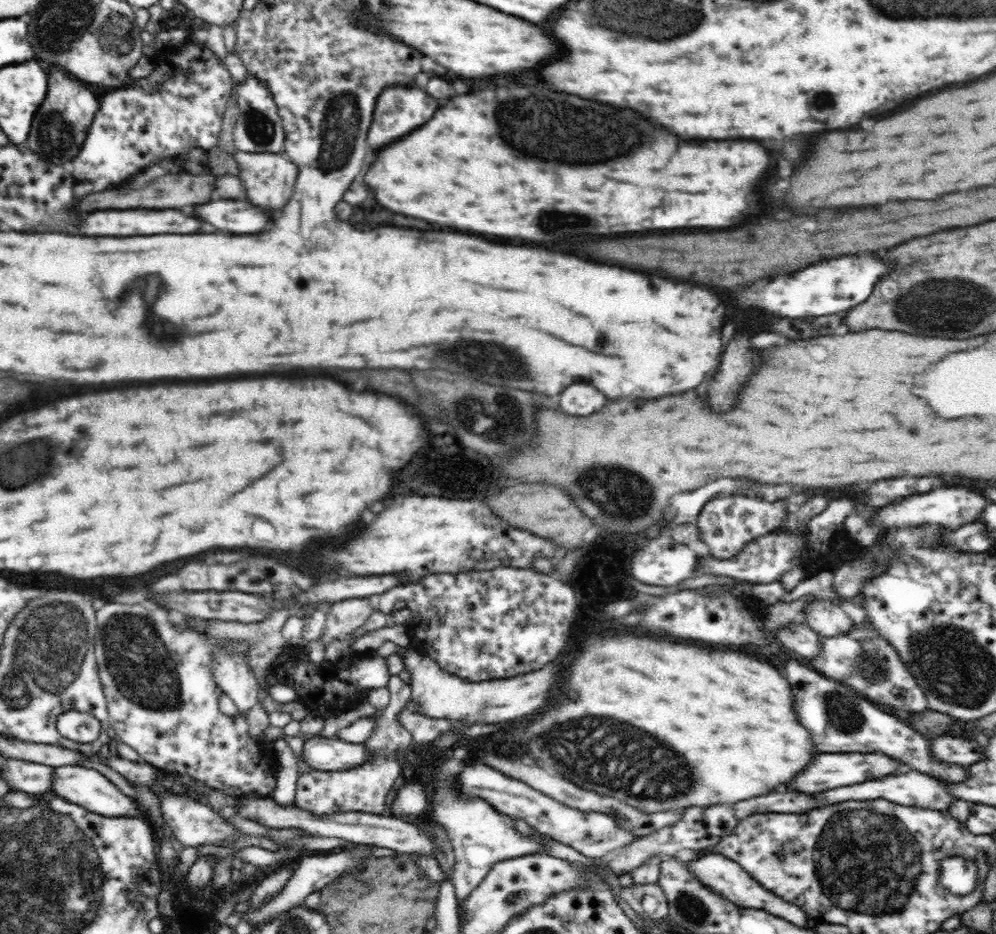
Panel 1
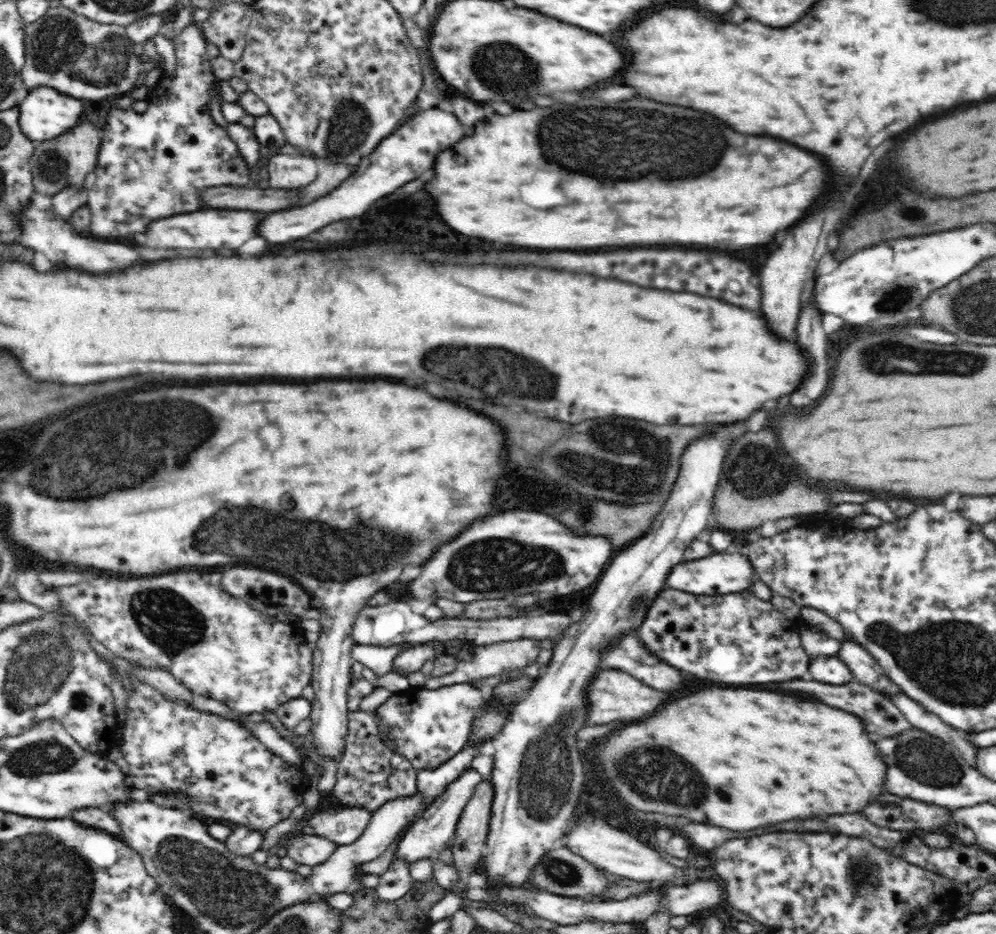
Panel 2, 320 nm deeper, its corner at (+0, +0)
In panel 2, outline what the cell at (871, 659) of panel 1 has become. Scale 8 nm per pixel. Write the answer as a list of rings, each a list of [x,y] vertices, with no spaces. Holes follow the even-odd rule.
[[[903,692],[890,696],[890,700],[901,710],[914,728],[926,731],[931,736],[948,742],[972,768],[976,768],[976,756],[979,748],[967,740],[966,731],[952,728],[949,724],[942,722],[939,716],[932,714]]]

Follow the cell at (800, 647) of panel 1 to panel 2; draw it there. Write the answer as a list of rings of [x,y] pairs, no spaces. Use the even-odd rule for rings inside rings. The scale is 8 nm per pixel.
[[[836,656],[812,658],[809,664],[808,677],[820,683],[835,686],[848,685],[856,681],[846,664]]]

